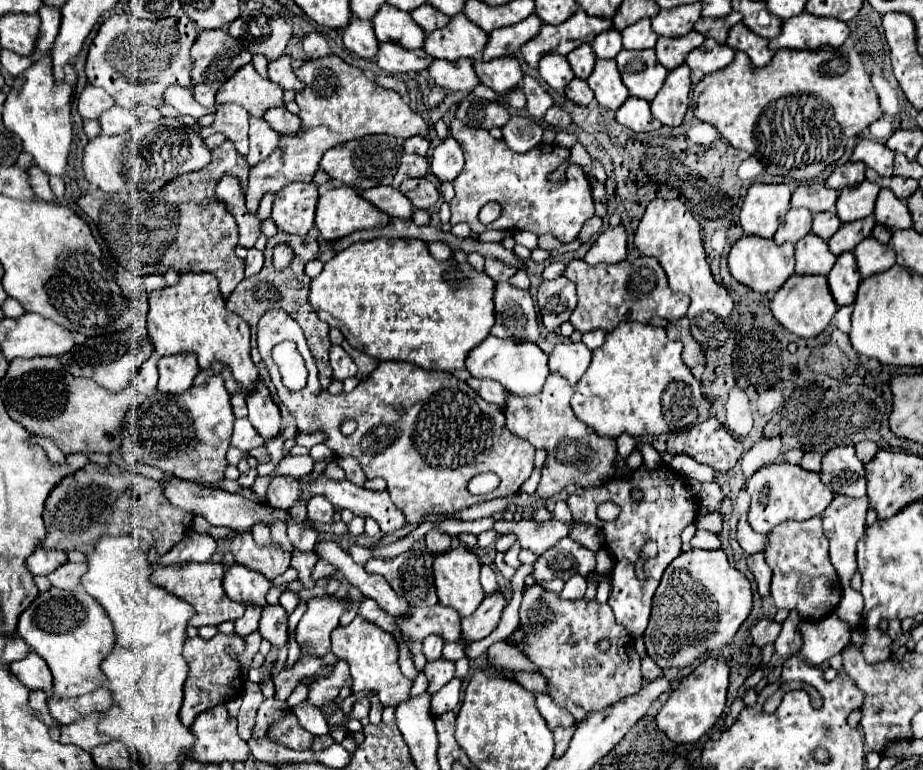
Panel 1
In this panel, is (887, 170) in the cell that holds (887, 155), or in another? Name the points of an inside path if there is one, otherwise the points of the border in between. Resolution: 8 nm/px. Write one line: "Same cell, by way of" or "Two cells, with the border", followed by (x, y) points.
Same cell, by way of (881, 168)

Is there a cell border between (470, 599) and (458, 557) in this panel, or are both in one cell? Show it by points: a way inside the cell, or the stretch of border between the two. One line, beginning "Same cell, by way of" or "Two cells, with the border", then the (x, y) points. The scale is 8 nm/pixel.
Same cell, by way of (463, 578)

